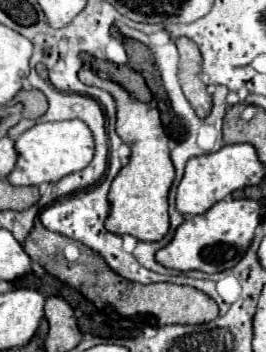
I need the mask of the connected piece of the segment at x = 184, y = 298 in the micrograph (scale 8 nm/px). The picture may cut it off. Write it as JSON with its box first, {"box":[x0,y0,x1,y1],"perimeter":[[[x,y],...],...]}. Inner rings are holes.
{"box":[24,220,218,326],"perimeter":[[[36,220],[32,232],[28,234],[28,238],[24,240],[24,252],[34,262],[38,262],[42,268],[46,268],[46,272],[50,272],[52,276],[56,276],[62,282],[76,288],[82,296],[86,296],[100,310],[110,306],[120,316],[134,318],[134,320],[140,316],[148,316],[156,322],[156,326],[204,324],[204,322],[210,322],[218,316],[216,302],[192,286],[178,286],[178,284],[146,284],[144,286],[138,282],[130,282],[130,280],[124,280],[122,276],[116,276],[96,252],[92,252],[90,248],[84,248],[80,242],[78,242],[80,258],[76,262],[66,260],[66,256],[64,256],[66,246],[68,246],[66,236],[60,236],[56,232],[46,230],[38,220]]]}

